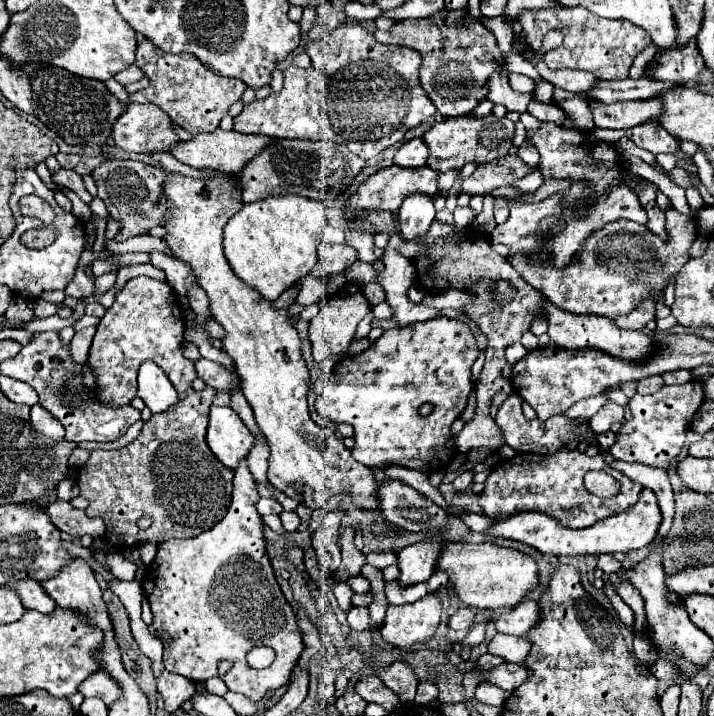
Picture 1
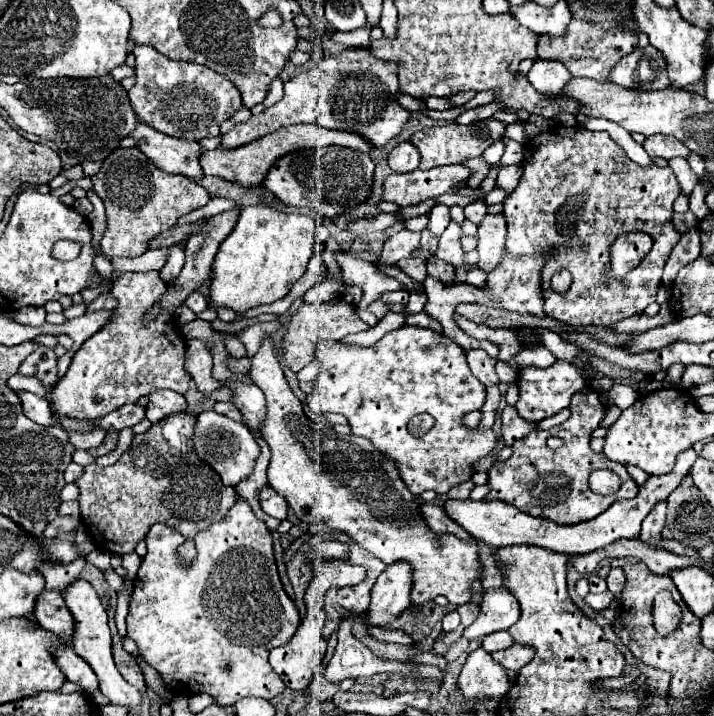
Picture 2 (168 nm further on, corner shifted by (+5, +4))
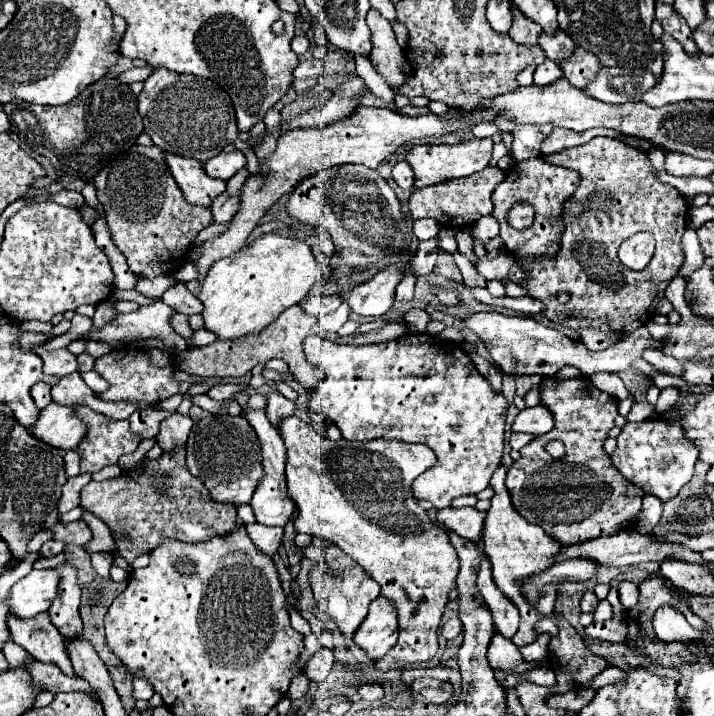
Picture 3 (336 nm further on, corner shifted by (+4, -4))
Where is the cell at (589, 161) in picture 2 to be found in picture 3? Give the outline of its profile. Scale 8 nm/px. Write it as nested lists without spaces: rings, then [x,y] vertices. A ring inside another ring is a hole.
[[[593,138],[589,144],[545,154],[541,160],[577,170],[581,174],[581,184],[563,206],[561,218],[565,230],[561,234],[561,248],[553,258],[531,256],[517,260],[527,274],[519,286],[531,298],[545,304],[541,312],[545,318],[565,328],[595,328],[629,334],[645,326],[685,260],[681,248],[689,210],[685,198],[679,190],[653,176],[647,154],[613,138]],[[637,232],[649,232],[657,242],[655,256],[645,272],[631,272],[621,266],[617,258],[621,242]],[[559,290],[571,292],[567,304],[557,302]]]

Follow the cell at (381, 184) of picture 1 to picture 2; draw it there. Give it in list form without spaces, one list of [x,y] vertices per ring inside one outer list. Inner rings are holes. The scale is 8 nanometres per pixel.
[[[438,166],[432,170],[414,170],[406,174],[392,174],[384,182],[384,200],[398,204],[400,208],[410,204],[420,204],[428,198],[438,198],[442,194],[452,194],[458,186],[466,184],[472,170],[456,166]]]

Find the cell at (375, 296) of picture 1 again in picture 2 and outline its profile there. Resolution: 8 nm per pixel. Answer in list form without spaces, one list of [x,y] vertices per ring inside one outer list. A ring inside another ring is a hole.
[[[398,290],[398,292],[384,292],[380,296],[380,300],[384,304],[408,304],[408,292],[406,290]]]

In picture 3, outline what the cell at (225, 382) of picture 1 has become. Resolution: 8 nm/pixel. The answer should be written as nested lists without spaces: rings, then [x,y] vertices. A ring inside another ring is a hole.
[[[247,410],[245,420],[251,424],[251,428],[257,432],[259,442],[261,442],[261,456],[263,456],[263,468],[265,468],[265,476],[261,478],[253,500],[251,500],[251,508],[255,512],[255,518],[259,524],[265,526],[285,526],[287,520],[291,518],[291,514],[295,512],[293,500],[285,494],[285,444],[279,436],[279,430],[267,420],[265,410]]]

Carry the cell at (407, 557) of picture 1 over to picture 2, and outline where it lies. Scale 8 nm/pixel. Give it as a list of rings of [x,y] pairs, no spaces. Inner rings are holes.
[[[406,562],[390,564],[372,586],[372,600],[366,614],[368,626],[386,628],[410,604],[410,588],[412,588],[412,566]]]

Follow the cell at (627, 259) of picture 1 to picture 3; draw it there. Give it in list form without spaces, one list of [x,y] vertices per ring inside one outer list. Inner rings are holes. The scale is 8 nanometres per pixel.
[[[639,232],[623,242],[623,246],[619,248],[619,260],[629,270],[643,270],[651,262],[653,250],[655,250],[653,236],[647,232]]]

